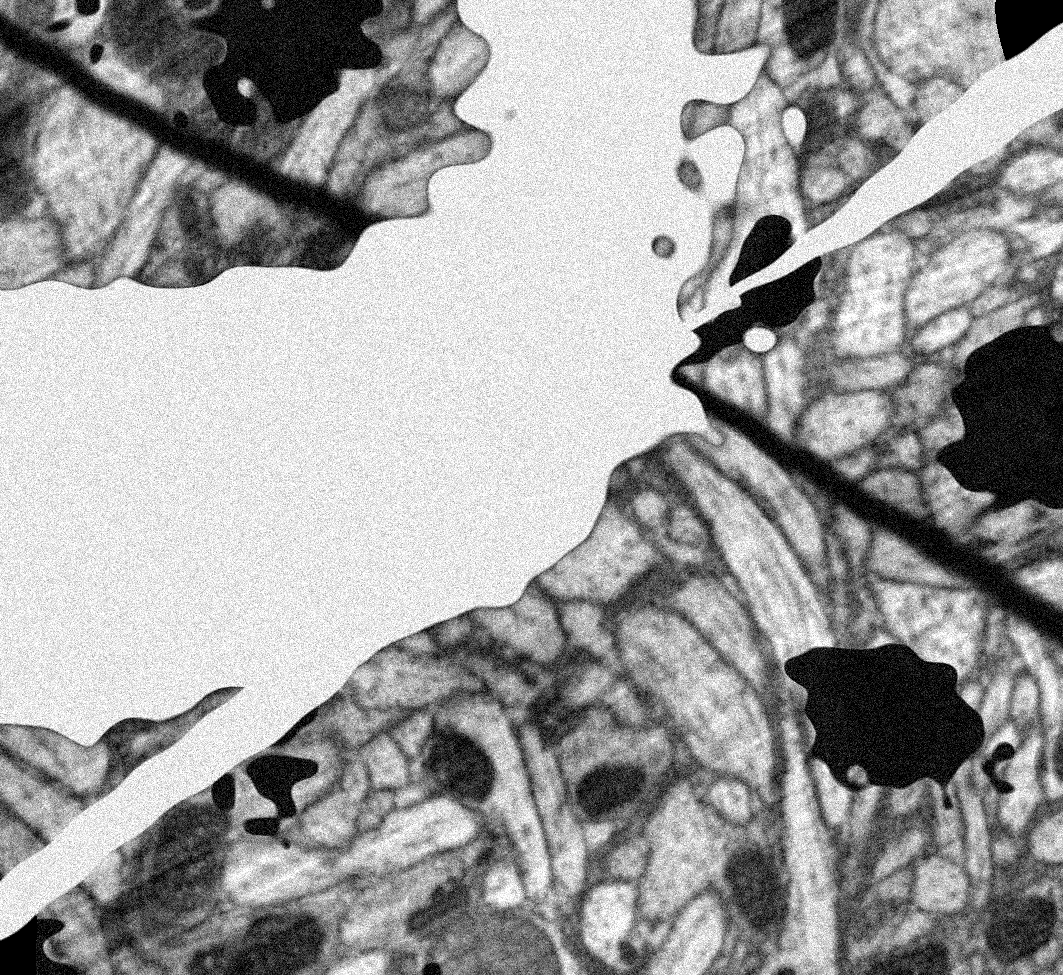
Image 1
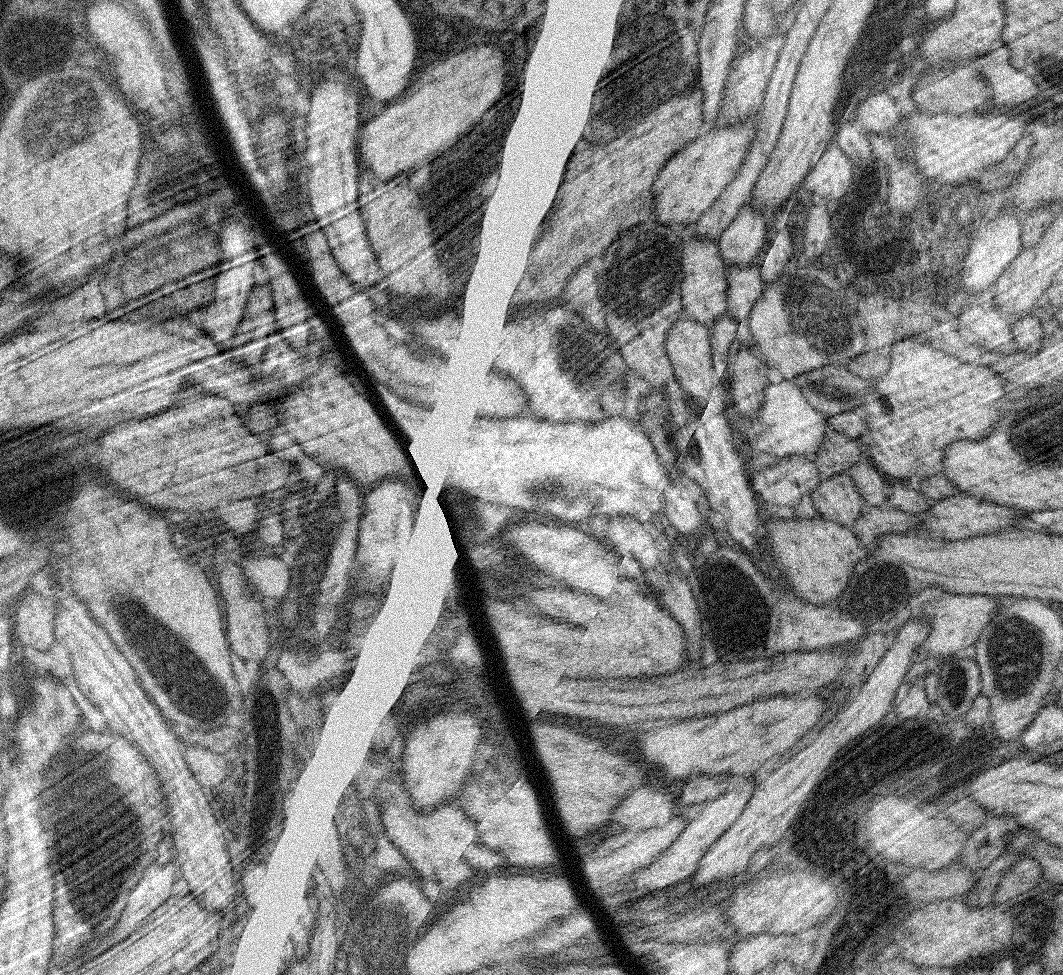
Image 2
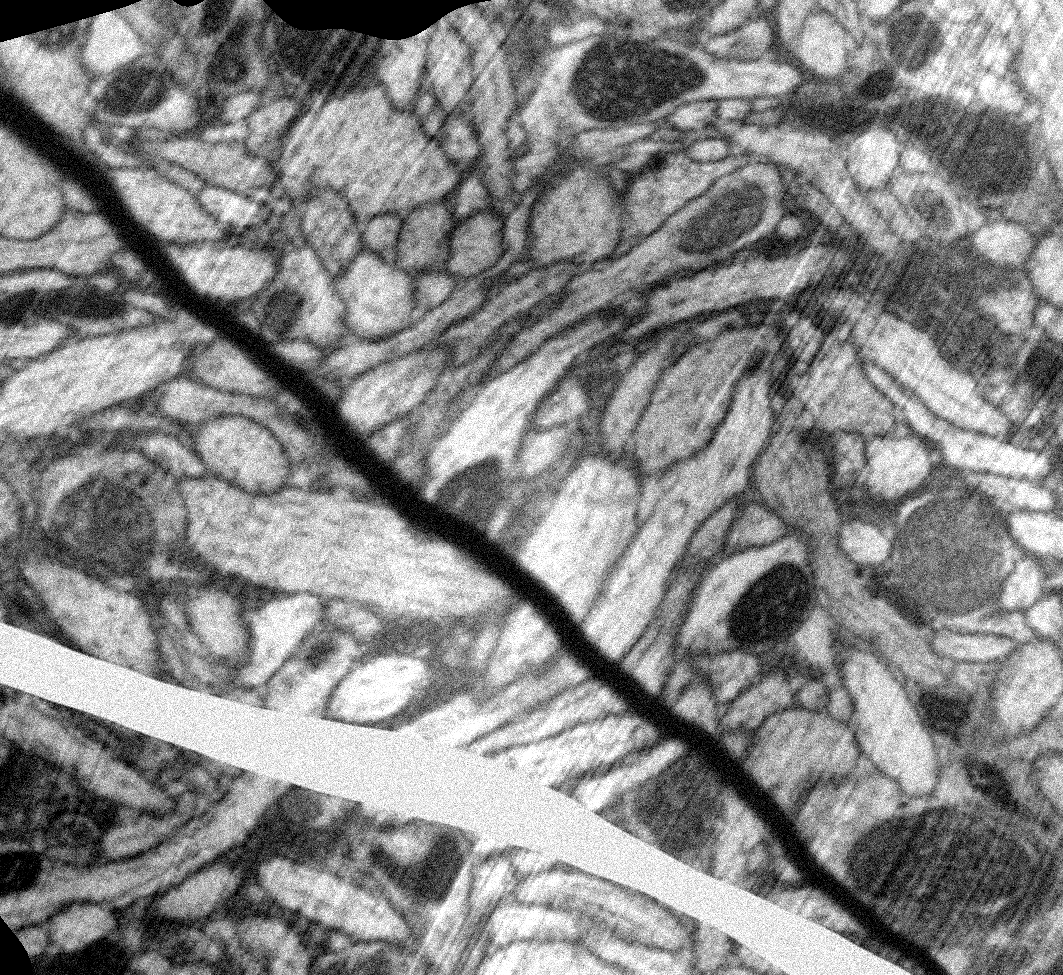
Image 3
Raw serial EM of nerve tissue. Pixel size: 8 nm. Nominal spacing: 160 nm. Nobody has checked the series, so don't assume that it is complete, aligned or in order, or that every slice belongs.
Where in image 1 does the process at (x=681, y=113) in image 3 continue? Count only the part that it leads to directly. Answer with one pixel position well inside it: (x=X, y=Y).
(x=1026, y=699)

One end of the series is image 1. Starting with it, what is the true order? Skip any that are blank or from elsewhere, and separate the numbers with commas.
1, 3, 2

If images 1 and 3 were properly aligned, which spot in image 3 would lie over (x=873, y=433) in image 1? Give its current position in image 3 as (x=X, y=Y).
(x=375, y=242)

